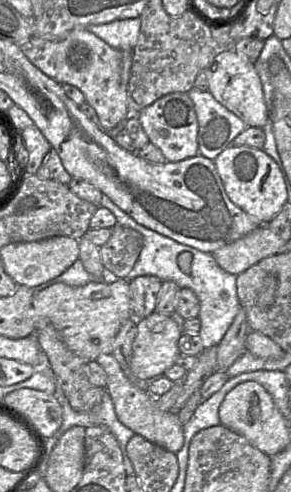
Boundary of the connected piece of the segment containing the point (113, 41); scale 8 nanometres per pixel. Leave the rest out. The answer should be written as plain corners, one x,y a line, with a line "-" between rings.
137,17
89,25
86,29
114,49
132,51
137,44
140,27
141,21

